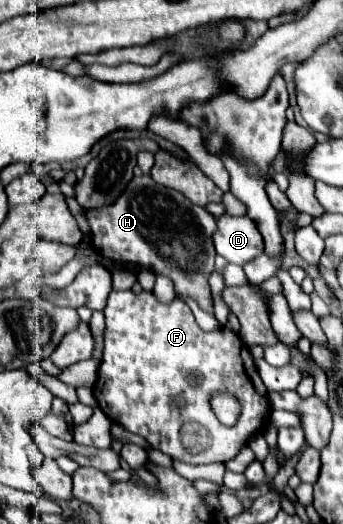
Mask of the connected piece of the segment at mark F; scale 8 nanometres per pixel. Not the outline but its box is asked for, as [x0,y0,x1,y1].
[93,291,271,465]

